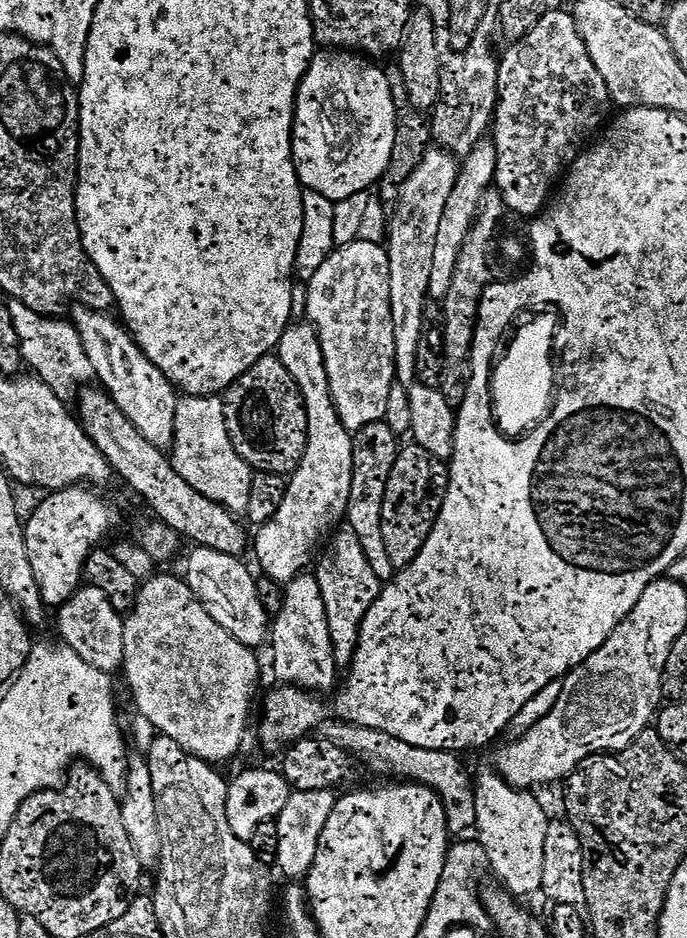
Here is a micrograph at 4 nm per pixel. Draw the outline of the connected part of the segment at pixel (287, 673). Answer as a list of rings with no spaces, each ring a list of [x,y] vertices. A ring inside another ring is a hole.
[[[304,572],[285,583],[282,600],[276,612],[274,620],[274,632],[270,636],[270,644],[267,650],[262,651],[256,664],[259,668],[259,679],[268,685],[275,687],[297,687],[306,690],[304,678],[319,678],[316,672],[316,659],[312,634],[321,633],[320,622],[326,608],[316,582],[315,575]]]

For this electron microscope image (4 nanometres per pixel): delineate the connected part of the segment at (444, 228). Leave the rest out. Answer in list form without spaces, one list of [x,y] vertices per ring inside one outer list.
[[[480,142],[471,154],[459,165],[458,175],[454,182],[454,190],[450,190],[450,198],[446,202],[446,210],[438,222],[436,241],[432,251],[432,263],[430,268],[430,280],[439,286],[448,285],[452,272],[455,270],[456,260],[459,258],[460,249],[468,237],[473,221],[481,207],[480,199],[484,191],[490,188],[490,181],[496,175],[496,161],[494,152],[487,143]]]

